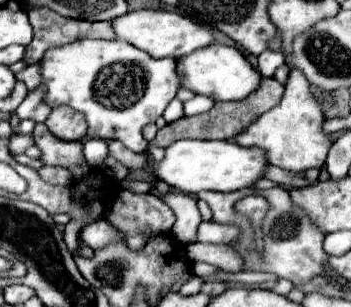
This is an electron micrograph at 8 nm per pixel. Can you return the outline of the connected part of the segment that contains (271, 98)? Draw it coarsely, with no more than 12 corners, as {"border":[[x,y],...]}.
{"border":[[262,79],[246,99],[214,103],[158,131],[150,145],[232,139],[276,107],[284,85]]}

